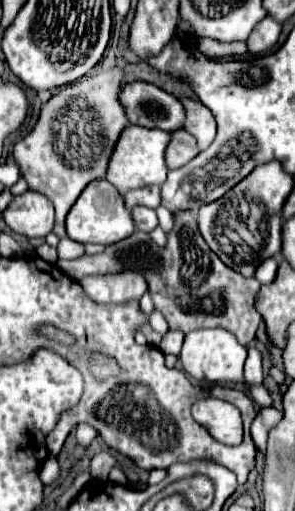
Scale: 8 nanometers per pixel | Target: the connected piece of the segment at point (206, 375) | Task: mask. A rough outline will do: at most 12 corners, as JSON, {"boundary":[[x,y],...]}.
{"boundary":[[225,328],[185,334],[179,360],[189,376],[241,384],[259,406],[263,385],[246,385],[247,348]]}

